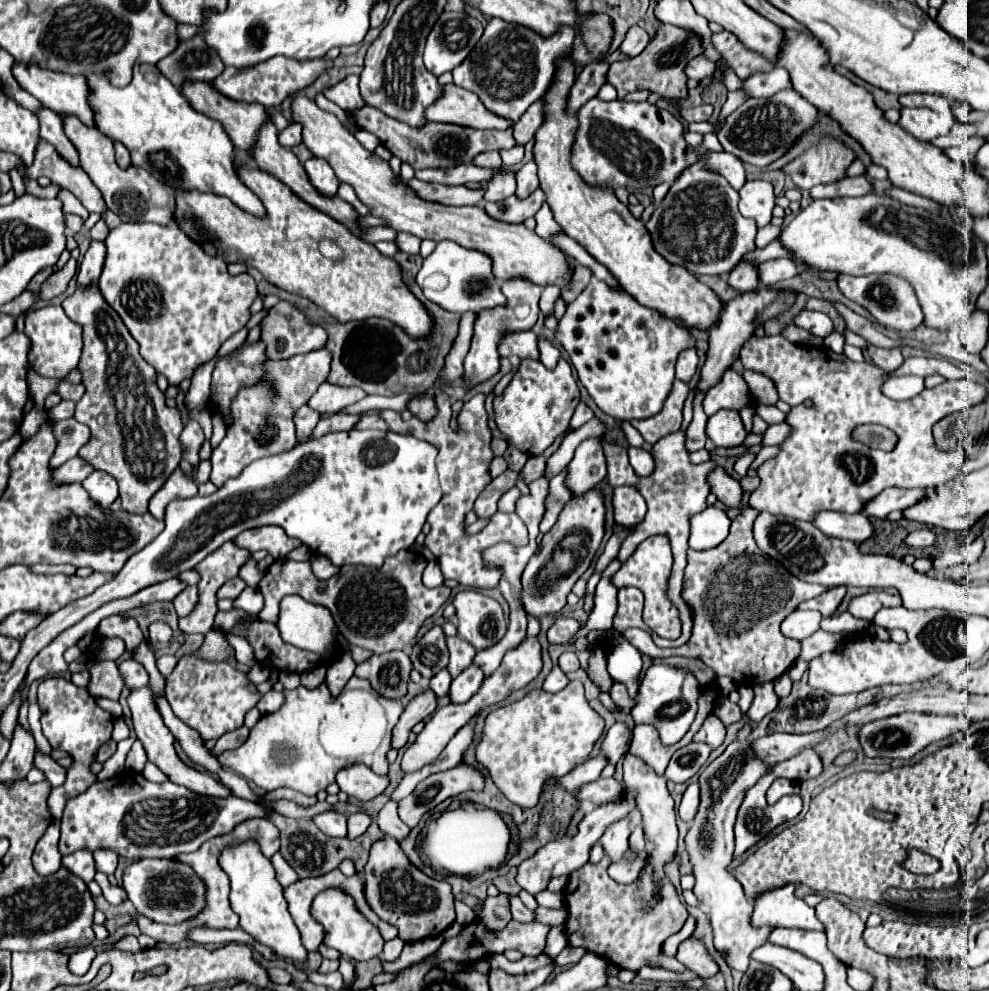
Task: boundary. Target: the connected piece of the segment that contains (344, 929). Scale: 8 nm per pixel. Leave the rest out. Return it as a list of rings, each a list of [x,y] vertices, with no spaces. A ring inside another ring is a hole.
[[[324,891],[322,895],[318,895],[314,899],[312,915],[320,925],[324,925],[324,931],[326,931],[324,943],[328,947],[340,951],[340,955],[346,955],[354,961],[368,961],[382,953],[382,945],[384,945],[382,935],[378,933],[378,929],[372,923],[368,923],[360,915],[360,911],[354,907],[354,901],[350,901],[348,895],[344,895],[340,891]]]

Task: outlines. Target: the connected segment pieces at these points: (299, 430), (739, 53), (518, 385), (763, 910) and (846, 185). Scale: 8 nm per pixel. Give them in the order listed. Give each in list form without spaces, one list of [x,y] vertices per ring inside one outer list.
[[[302,405],[300,409],[294,411],[294,425],[296,425],[296,439],[298,439],[298,443],[310,441],[318,421],[320,421],[320,413],[310,409],[308,405]]]
[[[730,31],[714,33],[712,43],[714,43],[714,49],[718,53],[722,53],[722,57],[728,61],[728,65],[736,71],[736,75],[740,79],[746,79],[746,75],[752,75],[754,71],[772,71],[774,69],[772,61],[758,55],[756,51],[746,49],[738,41],[738,37],[732,35]]]
[[[560,357],[554,369],[546,369],[540,361],[524,359],[504,393],[494,397],[494,423],[510,445],[516,445],[524,453],[540,455],[568,429],[578,403],[580,389],[572,375],[572,367],[564,357]]]
[[[792,883],[756,895],[752,905],[754,905],[752,923],[756,927],[770,923],[770,927],[798,927],[824,931],[822,923],[814,915],[814,907],[794,897]]]
[[[846,177],[830,185],[822,185],[824,197],[858,197],[872,191],[872,185],[866,177]]]

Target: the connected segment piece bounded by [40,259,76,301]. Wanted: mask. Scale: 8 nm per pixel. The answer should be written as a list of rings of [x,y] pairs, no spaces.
[[[70,259],[64,269],[52,273],[52,275],[42,283],[40,299],[42,299],[42,301],[50,301],[50,299],[58,297],[60,293],[64,293],[66,287],[68,287],[68,283],[70,283],[70,279],[74,277],[74,273],[76,273],[76,259]]]

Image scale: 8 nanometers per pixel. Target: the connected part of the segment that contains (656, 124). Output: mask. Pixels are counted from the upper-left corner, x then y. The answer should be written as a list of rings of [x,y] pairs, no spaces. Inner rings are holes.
[[[598,97],[590,99],[578,109],[578,131],[576,143],[572,147],[572,163],[574,169],[590,183],[590,185],[604,185],[604,187],[626,187],[626,189],[644,189],[656,187],[664,181],[674,181],[690,163],[696,163],[694,147],[688,145],[682,137],[684,127],[682,123],[668,111],[658,109],[650,103],[626,103],[626,101],[602,101]]]

